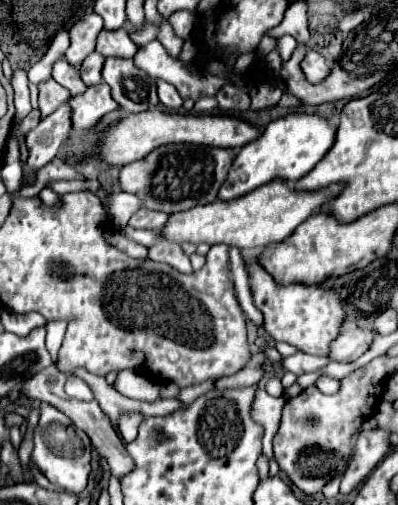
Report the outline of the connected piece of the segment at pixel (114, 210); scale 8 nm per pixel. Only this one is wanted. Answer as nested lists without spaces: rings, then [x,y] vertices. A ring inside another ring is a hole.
[[[116,193],[106,199],[106,207],[108,207],[108,221],[118,229],[126,227],[128,219],[142,209],[142,199],[130,193]]]

